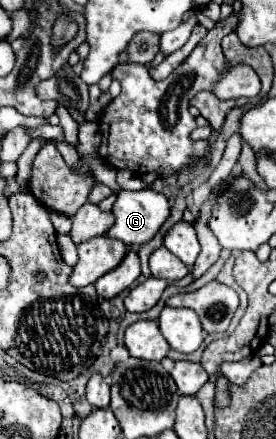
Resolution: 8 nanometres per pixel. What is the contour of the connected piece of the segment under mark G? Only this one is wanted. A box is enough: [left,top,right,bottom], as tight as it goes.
[107,188,169,246]

